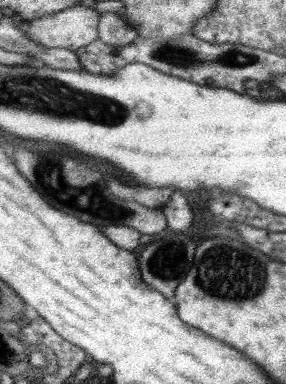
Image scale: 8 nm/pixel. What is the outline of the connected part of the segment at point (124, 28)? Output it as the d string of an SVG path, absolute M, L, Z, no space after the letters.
M104 12L100 14L98 36L100 43L123 47L138 37L139 31L134 30L134 27L122 19L118 13Z

